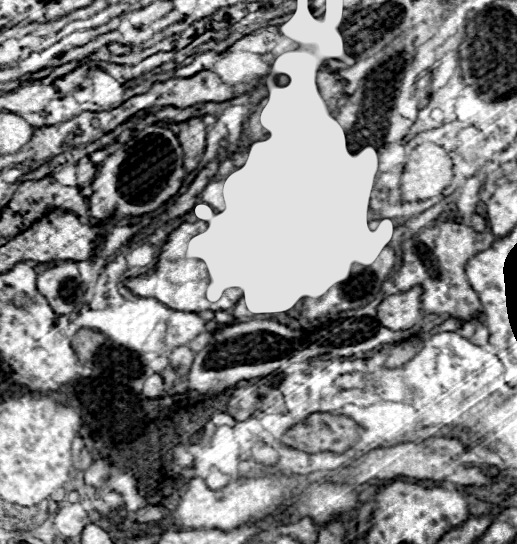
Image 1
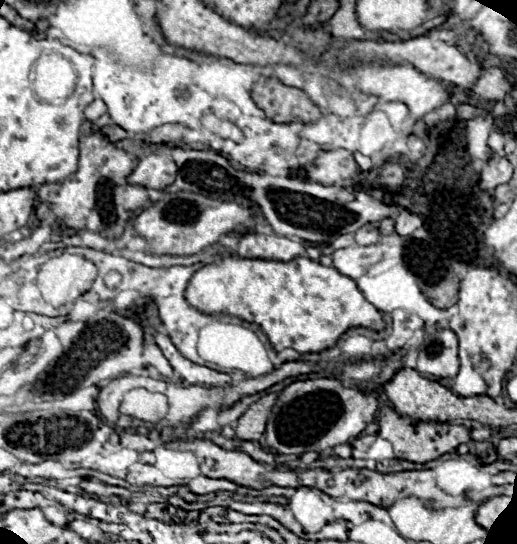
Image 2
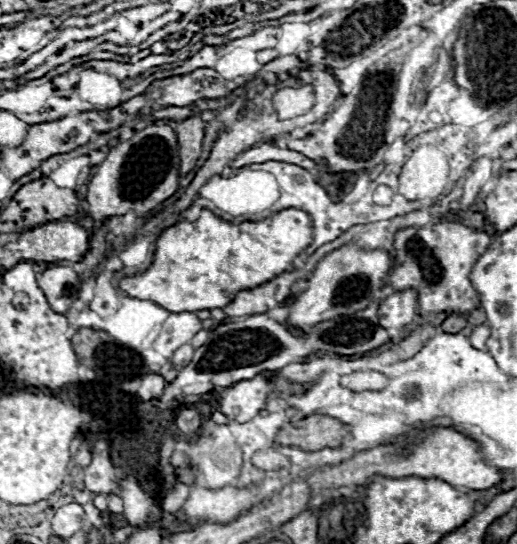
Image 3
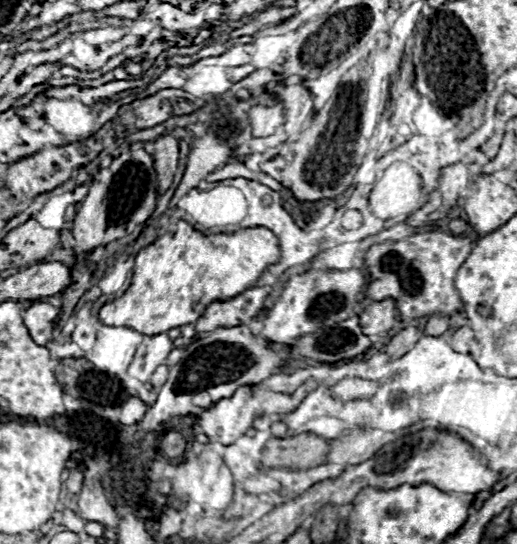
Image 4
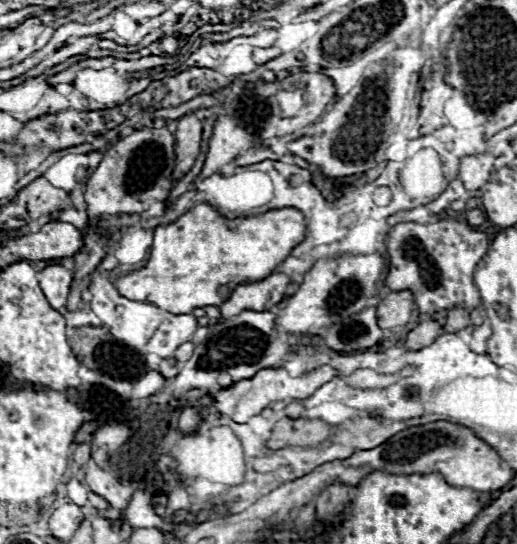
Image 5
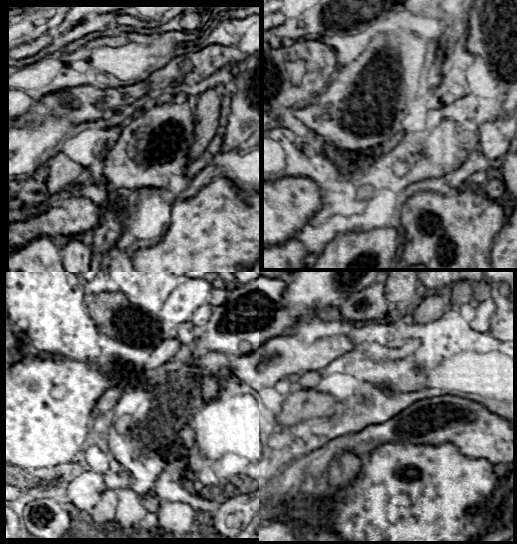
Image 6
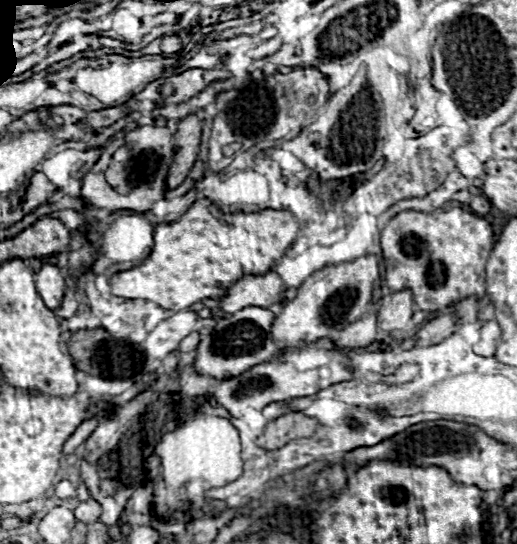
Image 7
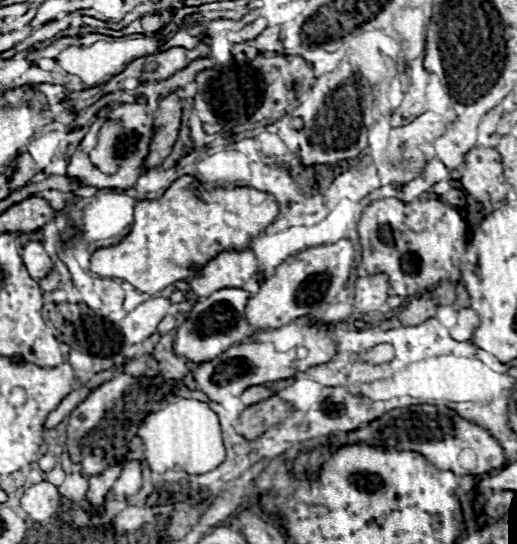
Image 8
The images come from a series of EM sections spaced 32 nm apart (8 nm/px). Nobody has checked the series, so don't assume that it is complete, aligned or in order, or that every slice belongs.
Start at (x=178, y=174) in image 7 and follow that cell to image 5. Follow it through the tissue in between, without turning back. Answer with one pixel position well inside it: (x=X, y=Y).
(x=188, y=141)

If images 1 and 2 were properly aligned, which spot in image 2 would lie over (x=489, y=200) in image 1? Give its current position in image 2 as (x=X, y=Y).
(x=22, y=224)

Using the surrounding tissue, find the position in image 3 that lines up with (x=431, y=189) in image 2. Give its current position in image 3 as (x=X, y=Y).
(x=148, y=428)

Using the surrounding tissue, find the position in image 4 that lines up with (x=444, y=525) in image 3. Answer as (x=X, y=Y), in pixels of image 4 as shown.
(x=438, y=531)

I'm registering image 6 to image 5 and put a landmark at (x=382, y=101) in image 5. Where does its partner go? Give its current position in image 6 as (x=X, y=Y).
(x=396, y=69)

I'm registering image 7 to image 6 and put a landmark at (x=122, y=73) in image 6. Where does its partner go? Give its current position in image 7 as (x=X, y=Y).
(x=104, y=95)

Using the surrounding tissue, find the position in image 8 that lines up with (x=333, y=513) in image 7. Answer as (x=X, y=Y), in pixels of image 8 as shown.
(x=311, y=504)

